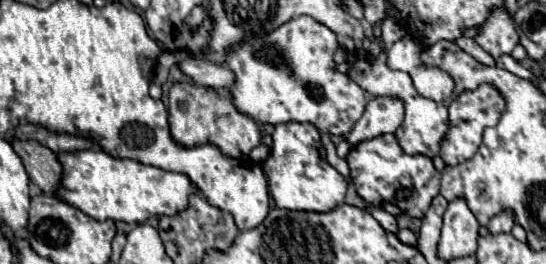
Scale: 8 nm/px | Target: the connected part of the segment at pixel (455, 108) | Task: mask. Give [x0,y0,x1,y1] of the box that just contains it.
[450,83,504,123]

